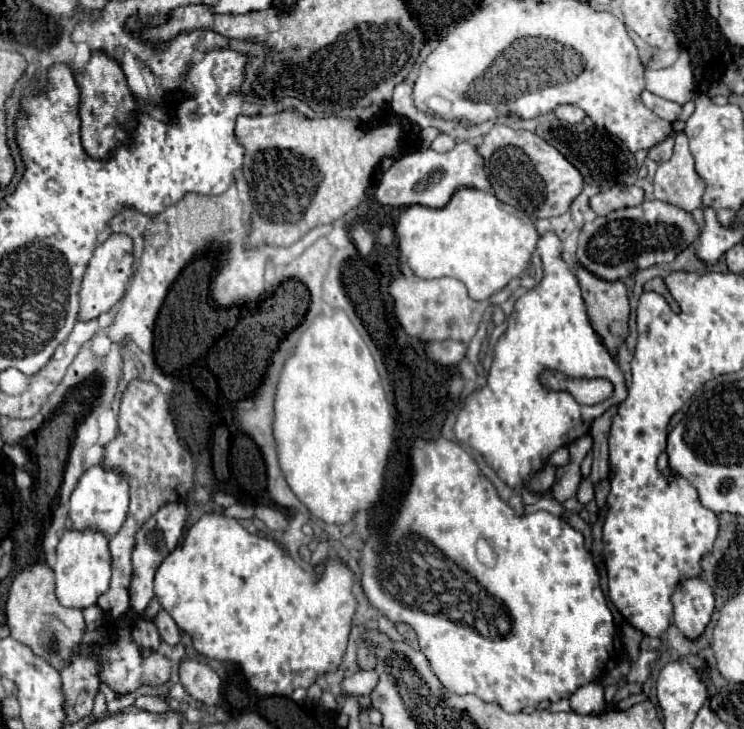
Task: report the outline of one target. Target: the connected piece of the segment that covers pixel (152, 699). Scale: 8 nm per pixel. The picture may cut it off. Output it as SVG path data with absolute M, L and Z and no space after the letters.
M139 696L135 700L135 706L141 710L151 710L151 712L167 712L169 710L169 706L157 696Z

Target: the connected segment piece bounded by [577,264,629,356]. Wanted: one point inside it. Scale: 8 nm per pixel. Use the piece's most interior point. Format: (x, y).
(606, 301)

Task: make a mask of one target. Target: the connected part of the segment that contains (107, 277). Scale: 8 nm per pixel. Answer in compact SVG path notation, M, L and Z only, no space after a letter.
M111 234L103 244L95 248L79 292L79 302L81 302L79 320L93 320L103 312L109 312L115 304L121 302L127 290L127 284L133 276L133 264L135 264L133 238L127 234Z

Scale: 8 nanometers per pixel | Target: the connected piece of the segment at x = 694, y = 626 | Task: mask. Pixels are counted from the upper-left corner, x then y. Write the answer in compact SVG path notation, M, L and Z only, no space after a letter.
M699 576L683 578L677 584L671 602L673 622L677 624L677 628L691 640L701 636L715 610L711 586Z

